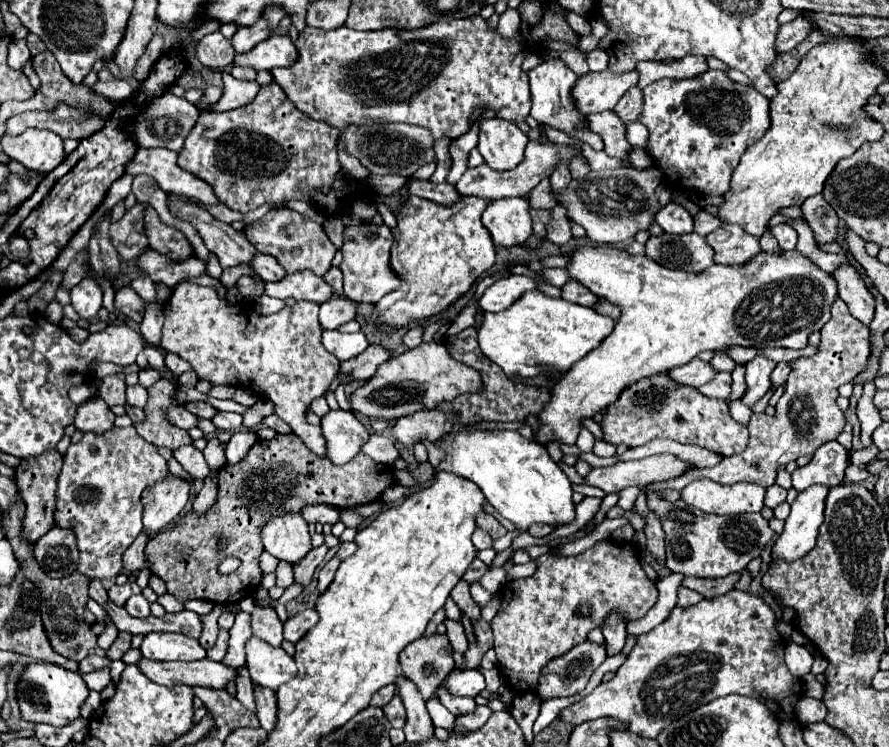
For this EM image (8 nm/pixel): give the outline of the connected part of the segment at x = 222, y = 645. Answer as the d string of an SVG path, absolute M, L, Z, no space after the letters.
M219 630L217 644L215 644L211 650L207 650L209 660L217 660L217 662L223 660L223 656L225 656L225 652L227 652L227 638L229 638L229 634L227 634L225 630Z

